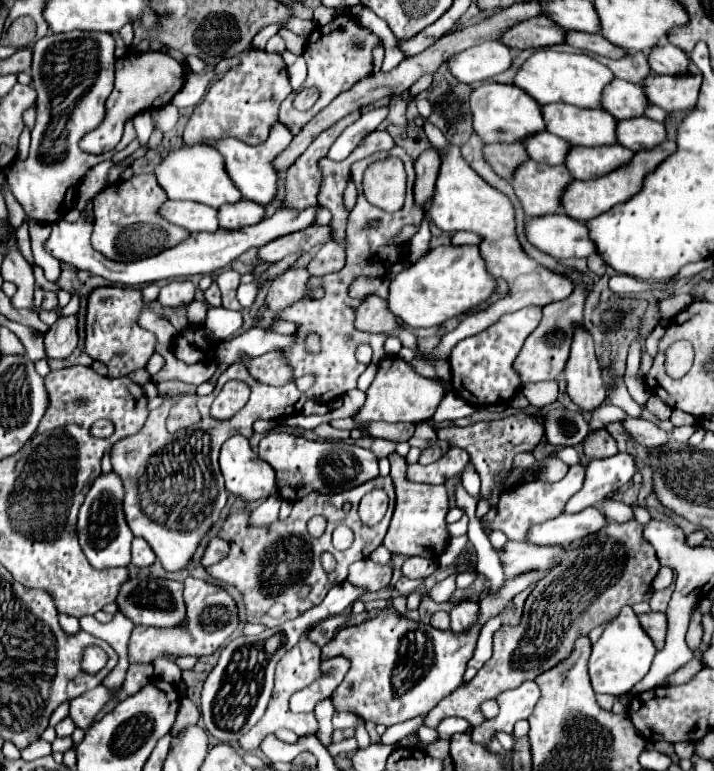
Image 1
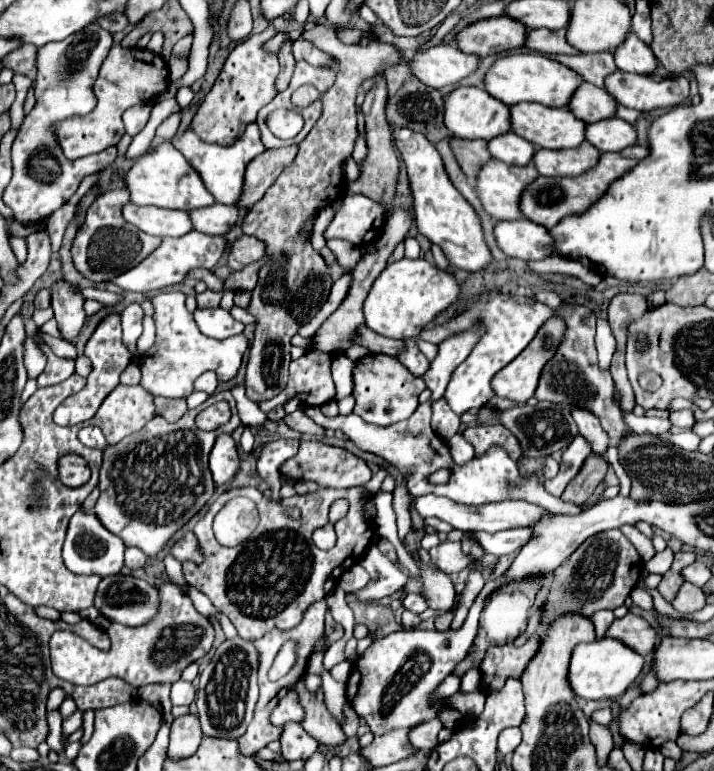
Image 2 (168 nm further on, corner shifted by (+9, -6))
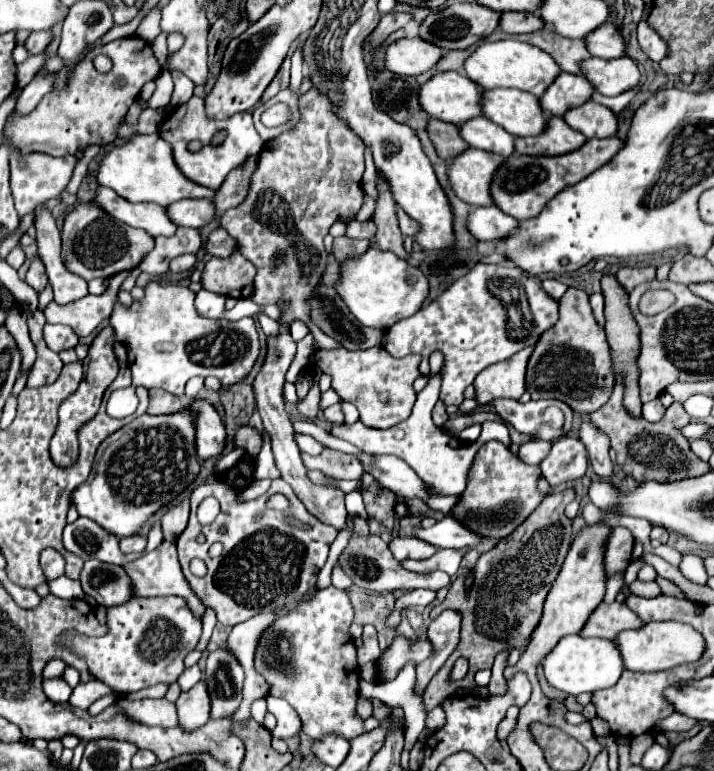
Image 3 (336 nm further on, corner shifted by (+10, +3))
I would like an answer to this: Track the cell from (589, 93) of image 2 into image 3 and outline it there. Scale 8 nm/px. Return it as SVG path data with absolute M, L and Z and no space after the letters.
M560 74L540 96L540 108L552 116L564 116L568 108L576 108L590 100L592 86L584 76L576 74Z

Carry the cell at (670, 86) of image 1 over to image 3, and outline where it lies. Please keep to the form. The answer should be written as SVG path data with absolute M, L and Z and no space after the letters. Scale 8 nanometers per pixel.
M620 56L612 60L588 58L580 62L582 76L604 96L618 96L638 84L640 72L632 58Z

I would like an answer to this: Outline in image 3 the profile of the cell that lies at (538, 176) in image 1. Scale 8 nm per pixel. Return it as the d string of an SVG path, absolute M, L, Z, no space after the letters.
M466 148L446 166L448 182L454 194L470 206L492 204L488 196L488 182L492 172L504 162L502 156L492 152L480 152L476 148Z

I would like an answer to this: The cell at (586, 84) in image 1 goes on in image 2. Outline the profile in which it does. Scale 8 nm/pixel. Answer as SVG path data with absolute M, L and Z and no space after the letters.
M533 53L507 55L495 61L495 65L485 75L485 89L507 105L533 101L533 103L541 103L547 107L567 107L573 93L579 89L581 83L585 83L585 79L577 75L577 71L539 53L537 55Z

